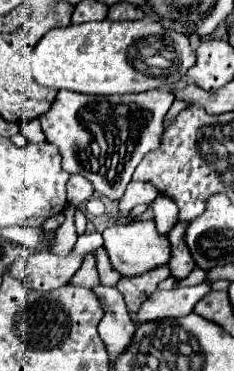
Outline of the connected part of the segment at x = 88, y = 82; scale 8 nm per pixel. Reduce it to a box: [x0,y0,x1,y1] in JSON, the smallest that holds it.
[32,22,172,94]

